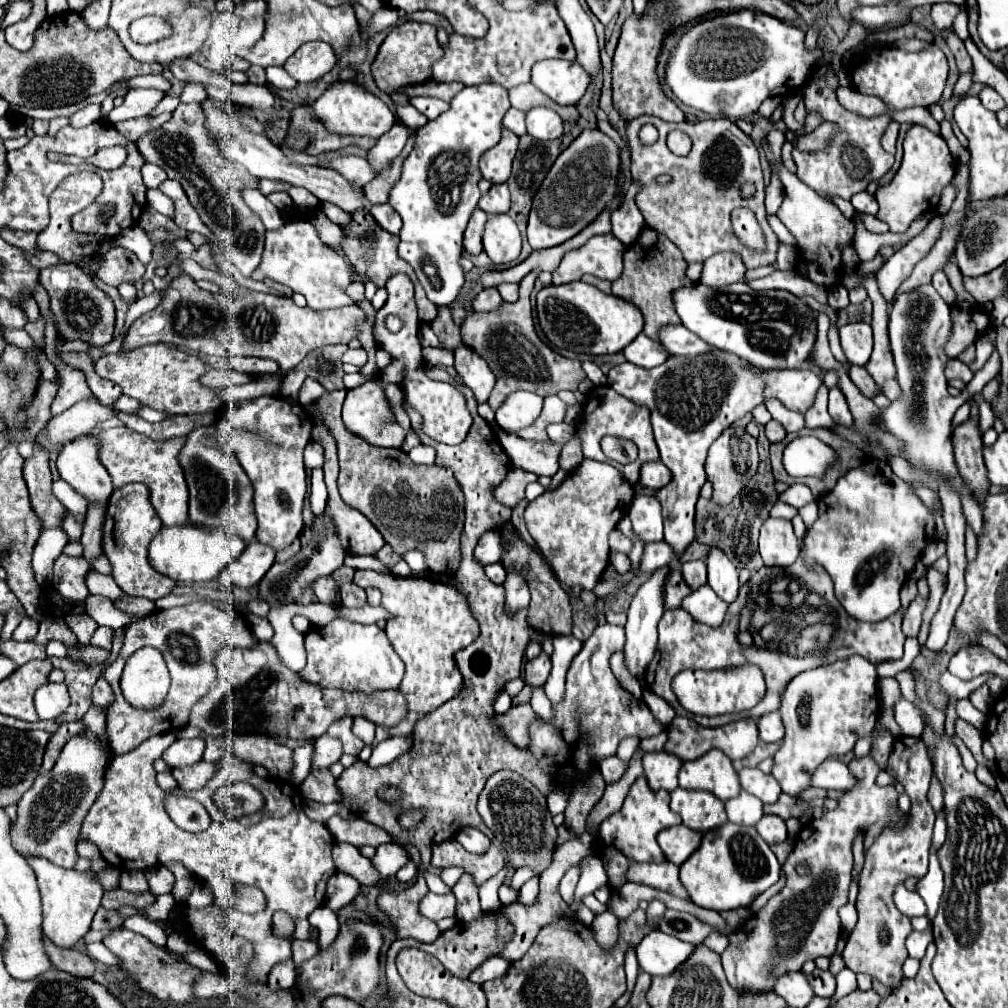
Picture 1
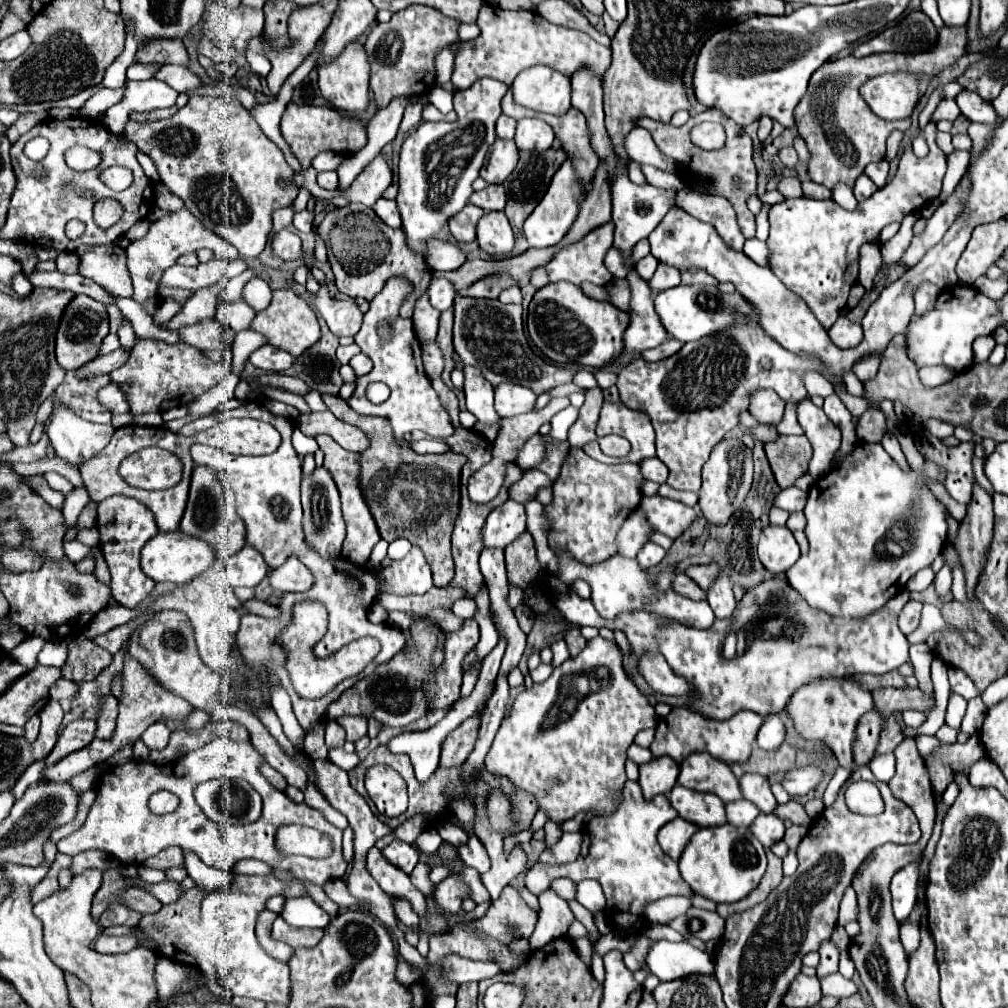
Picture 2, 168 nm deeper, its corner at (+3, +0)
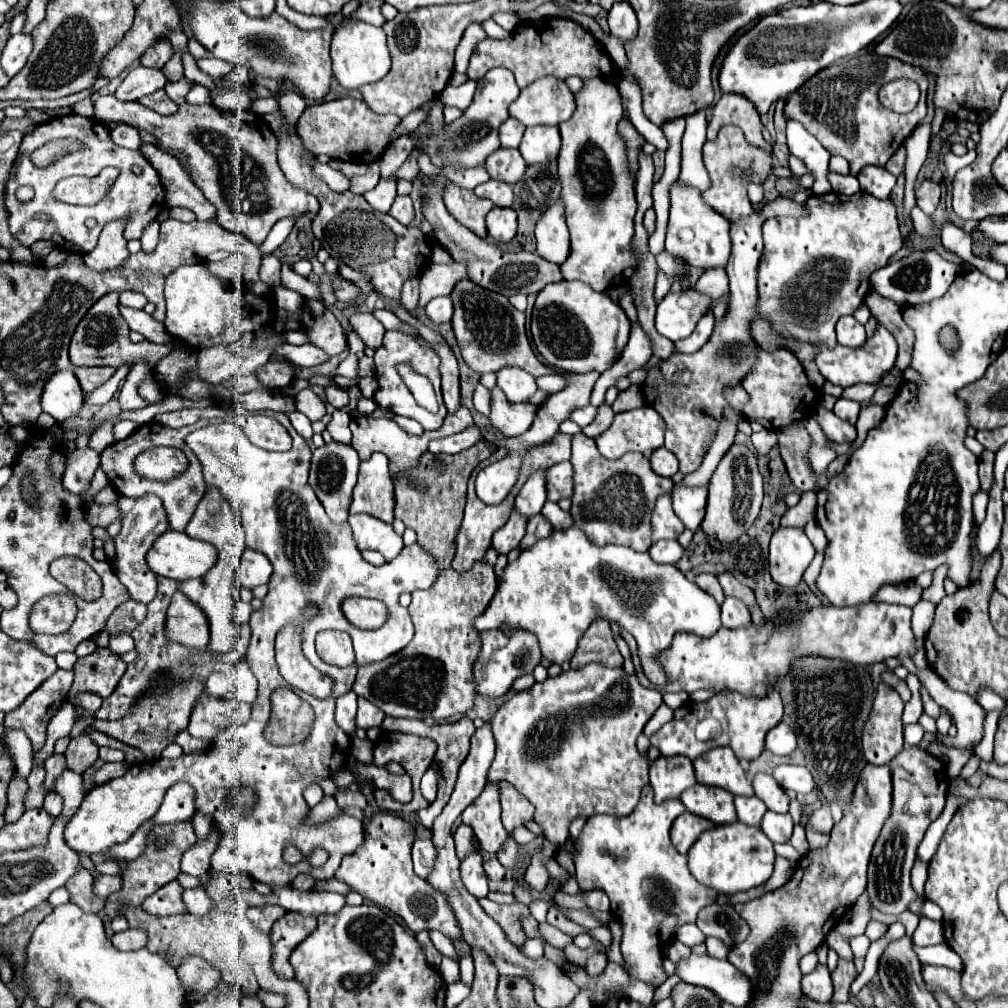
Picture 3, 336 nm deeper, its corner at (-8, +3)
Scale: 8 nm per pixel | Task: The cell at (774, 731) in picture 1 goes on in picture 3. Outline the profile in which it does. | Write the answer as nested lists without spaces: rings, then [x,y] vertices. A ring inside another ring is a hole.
[[[784,722],[774,726],[766,736],[766,750],[770,750],[772,754],[778,754],[778,756],[792,754],[796,750],[796,736],[794,736],[792,728]]]

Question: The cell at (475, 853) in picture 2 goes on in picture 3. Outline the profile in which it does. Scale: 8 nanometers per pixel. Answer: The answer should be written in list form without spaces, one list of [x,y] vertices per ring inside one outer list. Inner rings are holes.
[[[494,856],[484,862],[484,870],[490,880],[502,880],[504,872],[506,872],[506,868],[502,868],[502,864],[498,864],[498,858],[494,858]]]

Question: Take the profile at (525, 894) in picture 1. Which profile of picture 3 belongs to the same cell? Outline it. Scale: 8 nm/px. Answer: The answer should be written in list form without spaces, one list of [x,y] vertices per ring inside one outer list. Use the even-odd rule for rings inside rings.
[[[646,784],[642,788],[642,796],[638,806],[626,818],[614,816],[590,816],[582,834],[578,836],[578,854],[574,858],[576,864],[576,880],[582,890],[604,890],[610,898],[612,912],[622,920],[624,936],[622,936],[622,956],[630,966],[630,976],[636,980],[644,980],[650,984],[662,984],[668,974],[664,972],[664,944],[676,934],[682,924],[696,922],[698,912],[716,902],[718,892],[700,884],[688,870],[686,856],[678,854],[678,850],[670,842],[670,826],[672,820],[686,812],[680,800],[666,800],[662,804],[654,802],[652,788]]]

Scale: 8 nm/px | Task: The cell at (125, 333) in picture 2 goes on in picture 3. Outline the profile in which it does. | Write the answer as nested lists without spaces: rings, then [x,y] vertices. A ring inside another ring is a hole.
[[[127,366],[118,368],[110,380],[98,387],[85,398],[84,403],[94,405],[103,405],[108,403],[117,392],[119,382],[126,378],[128,371],[129,368]]]

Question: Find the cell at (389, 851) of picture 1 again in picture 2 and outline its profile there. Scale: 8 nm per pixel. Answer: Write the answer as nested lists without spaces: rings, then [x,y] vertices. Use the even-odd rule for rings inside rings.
[[[395,841],[395,843],[387,845],[387,847],[383,847],[381,853],[385,855],[385,859],[389,859],[395,867],[403,869],[405,873],[411,873],[413,867],[419,861],[419,851],[413,845],[403,843],[403,841]]]

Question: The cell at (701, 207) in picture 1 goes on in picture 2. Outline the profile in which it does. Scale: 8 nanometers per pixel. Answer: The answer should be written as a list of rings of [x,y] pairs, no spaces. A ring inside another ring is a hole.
[[[707,109],[695,117],[691,117],[683,127],[673,127],[673,125],[663,125],[659,121],[653,121],[653,119],[639,119],[637,125],[645,127],[651,135],[653,135],[653,141],[657,143],[657,147],[661,149],[663,155],[671,157],[677,161],[677,173],[683,175],[683,179],[689,183],[689,187],[703,187],[705,191],[713,193],[713,195],[719,195],[719,197],[725,197],[729,199],[729,203],[735,207],[735,213],[737,213],[737,223],[739,223],[739,229],[741,233],[747,237],[747,239],[753,239],[755,237],[755,217],[753,213],[747,209],[747,199],[751,195],[757,195],[757,167],[755,167],[755,161],[753,161],[753,145],[751,145],[751,137],[743,131],[741,125],[737,125],[735,121],[731,121],[729,117],[725,117],[721,111],[717,109]],[[701,121],[715,121],[715,123],[721,123],[725,133],[727,133],[727,143],[719,149],[719,151],[705,151],[705,149],[699,149],[695,145],[691,145],[691,139],[689,139],[689,131],[693,125],[701,123]],[[733,175],[741,177],[741,181],[745,183],[745,189],[741,189],[741,193],[735,193],[731,189],[733,185]]]

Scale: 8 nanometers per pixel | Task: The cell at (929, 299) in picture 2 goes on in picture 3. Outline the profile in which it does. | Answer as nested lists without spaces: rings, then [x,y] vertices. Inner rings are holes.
[[[930,248],[926,252],[914,252],[898,262],[886,264],[886,268],[880,268],[878,272],[870,276],[870,284],[874,290],[878,290],[880,296],[886,296],[888,300],[898,302],[898,306],[922,304],[922,302],[944,296],[944,292],[954,282],[954,278],[960,274],[960,270],[962,268],[958,264],[942,258],[934,248]]]

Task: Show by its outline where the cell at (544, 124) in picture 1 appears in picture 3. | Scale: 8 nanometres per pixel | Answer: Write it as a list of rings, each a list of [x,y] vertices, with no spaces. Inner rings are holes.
[[[532,126],[526,128],[520,154],[526,164],[548,164],[558,158],[560,152],[560,132],[556,126]]]

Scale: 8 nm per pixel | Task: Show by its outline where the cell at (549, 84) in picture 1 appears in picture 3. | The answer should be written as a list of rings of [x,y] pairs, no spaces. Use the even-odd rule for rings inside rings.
[[[554,76],[540,78],[526,86],[508,108],[510,116],[524,126],[558,126],[568,120],[574,110],[574,94],[566,88],[566,82]]]

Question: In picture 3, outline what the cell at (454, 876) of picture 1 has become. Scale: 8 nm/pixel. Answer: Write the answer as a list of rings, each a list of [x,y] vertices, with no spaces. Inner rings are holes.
[[[460,824],[454,832],[454,844],[456,844],[456,852],[460,860],[472,850],[472,834],[474,834],[472,828],[466,824]]]

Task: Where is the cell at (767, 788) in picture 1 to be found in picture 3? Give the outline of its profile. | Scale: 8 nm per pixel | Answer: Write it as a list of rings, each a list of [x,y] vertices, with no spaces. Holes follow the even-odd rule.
[[[756,774],[752,780],[752,786],[754,786],[756,796],[768,806],[768,810],[774,810],[780,814],[788,812],[790,798],[770,774]]]

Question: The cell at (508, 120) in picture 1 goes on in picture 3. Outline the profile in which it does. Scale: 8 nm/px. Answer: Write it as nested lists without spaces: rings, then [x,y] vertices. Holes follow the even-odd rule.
[[[508,118],[500,126],[500,146],[502,148],[518,148],[520,140],[522,140],[522,134],[524,134],[524,126],[518,120]]]

